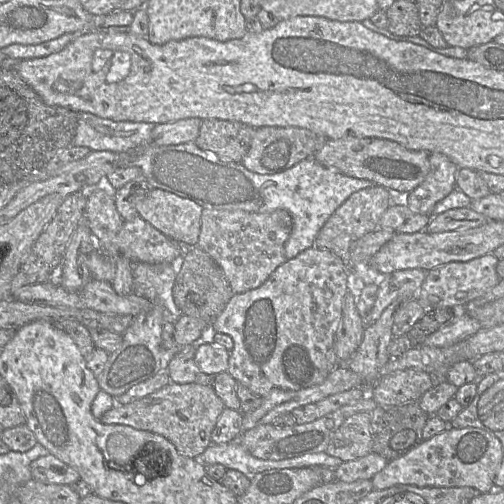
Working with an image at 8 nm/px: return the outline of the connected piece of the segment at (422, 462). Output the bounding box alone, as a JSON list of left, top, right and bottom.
[372,425,503,494]

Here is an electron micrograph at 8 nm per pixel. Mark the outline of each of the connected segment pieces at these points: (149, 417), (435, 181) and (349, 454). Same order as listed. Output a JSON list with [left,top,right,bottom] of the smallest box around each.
[[100,382,225,458],[406,152,459,215],[325,413,372,462]]

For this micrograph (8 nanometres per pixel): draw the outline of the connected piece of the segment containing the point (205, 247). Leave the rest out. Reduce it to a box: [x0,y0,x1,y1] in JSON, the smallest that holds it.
[197,209,292,294]

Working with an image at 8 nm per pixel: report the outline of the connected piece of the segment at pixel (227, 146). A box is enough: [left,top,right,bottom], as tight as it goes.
[195,120,255,163]

